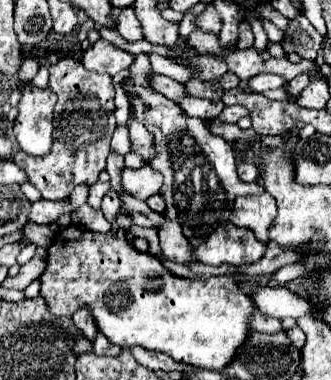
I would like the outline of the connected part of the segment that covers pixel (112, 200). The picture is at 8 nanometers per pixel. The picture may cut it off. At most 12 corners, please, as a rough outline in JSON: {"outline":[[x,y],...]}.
{"outline":[[114,188],[102,198],[106,220],[114,222],[120,208],[120,194]]}

